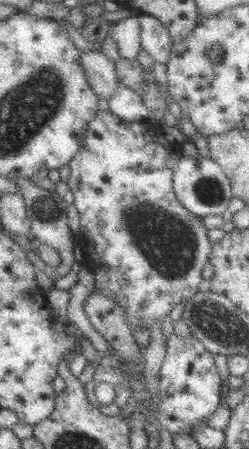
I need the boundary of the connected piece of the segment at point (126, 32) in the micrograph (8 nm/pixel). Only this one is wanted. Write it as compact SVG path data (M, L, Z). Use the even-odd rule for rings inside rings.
M140 16L123 18L112 30L112 35L117 41L121 57L137 59L144 50L143 28Z

